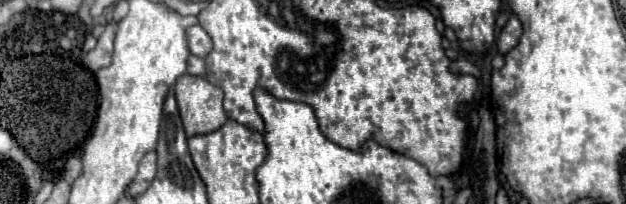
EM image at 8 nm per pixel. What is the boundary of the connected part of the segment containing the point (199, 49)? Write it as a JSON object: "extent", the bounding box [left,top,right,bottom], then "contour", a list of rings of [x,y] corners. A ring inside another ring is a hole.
{"extent":[186,24,212,58],"contour":[[[200,24],[190,26],[186,30],[186,36],[188,36],[188,48],[194,56],[204,58],[212,50],[212,38],[208,36],[208,32]]]}

